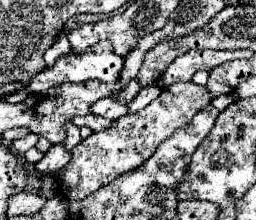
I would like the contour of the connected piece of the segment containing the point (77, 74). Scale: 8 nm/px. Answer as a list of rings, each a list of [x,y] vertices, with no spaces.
[[[100,41],[90,49],[86,49],[84,53],[70,51],[68,55],[58,57],[54,67],[46,67],[30,81],[28,91],[44,93],[50,87],[68,81],[82,83],[98,79],[102,83],[116,83],[122,71],[122,61],[124,59],[112,51],[110,41]]]

